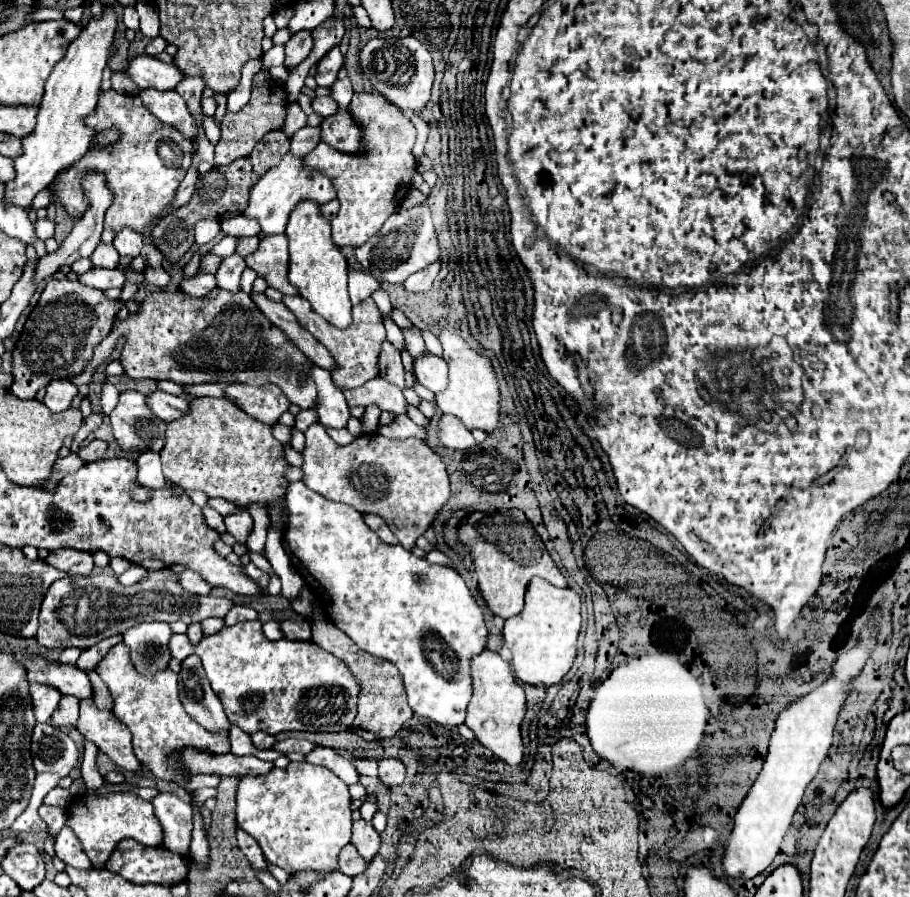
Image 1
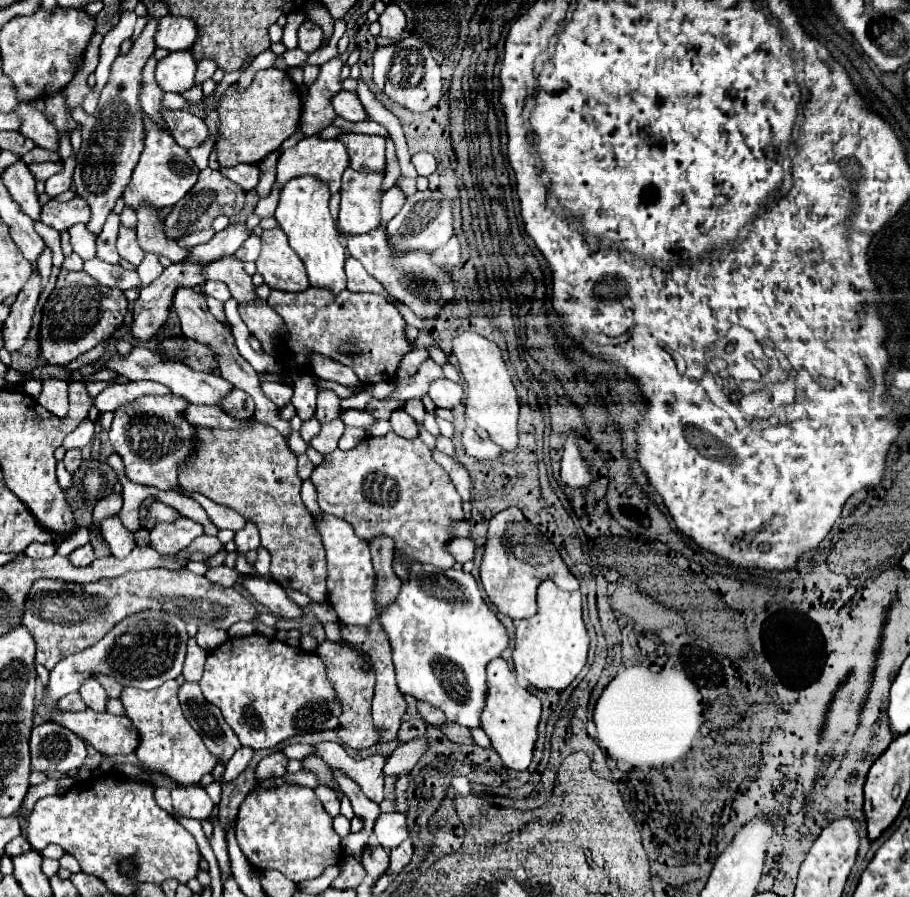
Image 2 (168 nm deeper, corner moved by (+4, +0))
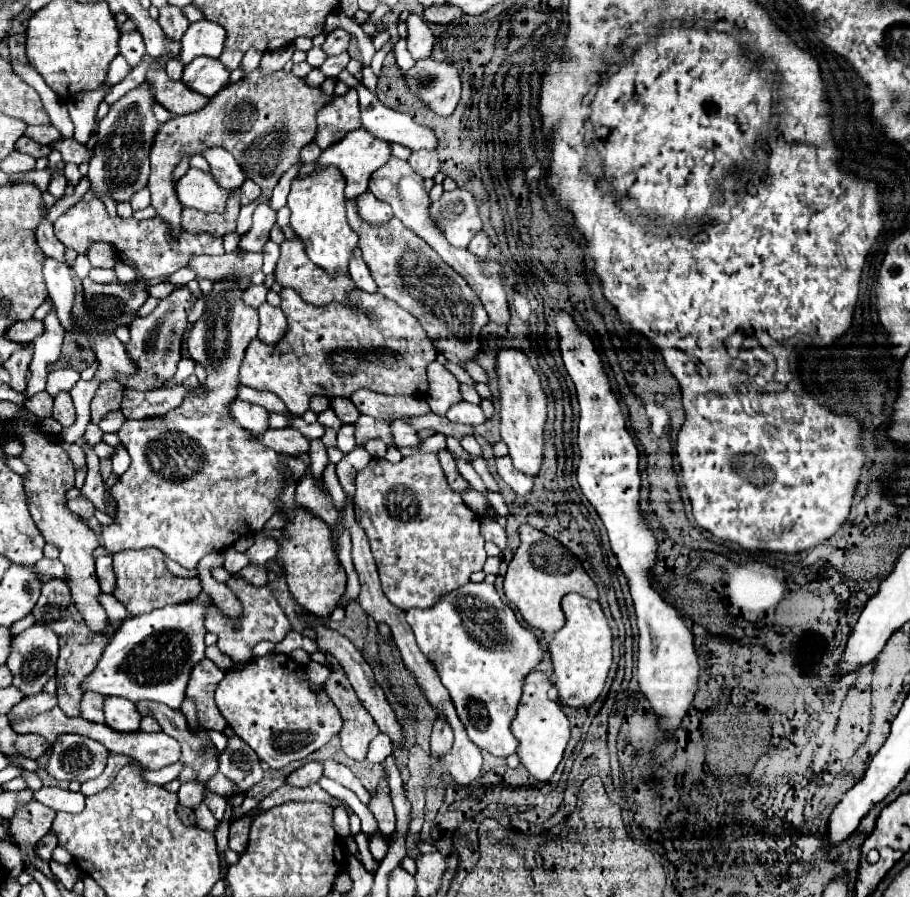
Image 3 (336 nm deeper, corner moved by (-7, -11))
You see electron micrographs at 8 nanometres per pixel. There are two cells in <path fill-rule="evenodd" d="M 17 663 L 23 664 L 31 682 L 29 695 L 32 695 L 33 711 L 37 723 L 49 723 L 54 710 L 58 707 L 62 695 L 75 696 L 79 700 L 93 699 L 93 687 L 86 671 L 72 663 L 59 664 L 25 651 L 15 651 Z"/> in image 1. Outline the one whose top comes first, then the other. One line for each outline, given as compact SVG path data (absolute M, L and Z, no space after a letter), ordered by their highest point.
M15 651L17 663L23 664L31 683L48 684L63 695L79 700L93 699L93 687L86 671L72 663L59 664L25 651Z
M31 683L29 695L32 695L37 723L49 723L63 694L54 687L49 687L48 684Z

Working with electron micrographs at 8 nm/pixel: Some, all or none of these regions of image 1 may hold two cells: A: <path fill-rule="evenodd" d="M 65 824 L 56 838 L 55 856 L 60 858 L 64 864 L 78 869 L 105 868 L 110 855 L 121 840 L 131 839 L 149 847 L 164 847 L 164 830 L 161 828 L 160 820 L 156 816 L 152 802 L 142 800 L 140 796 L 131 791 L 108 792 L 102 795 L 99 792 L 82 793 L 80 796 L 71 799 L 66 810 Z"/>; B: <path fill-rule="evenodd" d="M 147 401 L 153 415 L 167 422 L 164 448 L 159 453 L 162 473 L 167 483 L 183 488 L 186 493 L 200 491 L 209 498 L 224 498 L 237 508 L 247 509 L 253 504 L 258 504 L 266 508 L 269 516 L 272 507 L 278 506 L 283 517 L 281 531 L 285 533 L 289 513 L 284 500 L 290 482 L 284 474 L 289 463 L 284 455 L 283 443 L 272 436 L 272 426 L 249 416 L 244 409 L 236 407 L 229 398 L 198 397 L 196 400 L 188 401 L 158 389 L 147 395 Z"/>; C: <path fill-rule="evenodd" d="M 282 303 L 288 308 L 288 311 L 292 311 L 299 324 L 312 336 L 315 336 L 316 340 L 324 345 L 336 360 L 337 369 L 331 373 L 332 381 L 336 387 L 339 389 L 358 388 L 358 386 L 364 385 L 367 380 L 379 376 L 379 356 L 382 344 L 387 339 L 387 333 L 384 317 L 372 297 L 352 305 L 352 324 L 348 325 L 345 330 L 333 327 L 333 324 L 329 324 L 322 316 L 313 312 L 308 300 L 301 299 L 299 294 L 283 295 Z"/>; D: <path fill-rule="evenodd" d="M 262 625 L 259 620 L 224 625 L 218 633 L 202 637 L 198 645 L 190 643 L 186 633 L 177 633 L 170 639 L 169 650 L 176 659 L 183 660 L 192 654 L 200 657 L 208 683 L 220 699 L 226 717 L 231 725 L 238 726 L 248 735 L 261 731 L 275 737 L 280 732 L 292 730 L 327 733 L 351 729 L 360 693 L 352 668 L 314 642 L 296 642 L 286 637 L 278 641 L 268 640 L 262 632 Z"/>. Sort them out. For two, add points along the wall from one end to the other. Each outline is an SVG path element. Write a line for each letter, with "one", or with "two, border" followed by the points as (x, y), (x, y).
A: two, border (65, 827), (75, 836), (83, 854), (92, 866)
B: two, border (191, 401), (188, 411), (183, 416), (170, 420), (167, 423)
C: one
D: one

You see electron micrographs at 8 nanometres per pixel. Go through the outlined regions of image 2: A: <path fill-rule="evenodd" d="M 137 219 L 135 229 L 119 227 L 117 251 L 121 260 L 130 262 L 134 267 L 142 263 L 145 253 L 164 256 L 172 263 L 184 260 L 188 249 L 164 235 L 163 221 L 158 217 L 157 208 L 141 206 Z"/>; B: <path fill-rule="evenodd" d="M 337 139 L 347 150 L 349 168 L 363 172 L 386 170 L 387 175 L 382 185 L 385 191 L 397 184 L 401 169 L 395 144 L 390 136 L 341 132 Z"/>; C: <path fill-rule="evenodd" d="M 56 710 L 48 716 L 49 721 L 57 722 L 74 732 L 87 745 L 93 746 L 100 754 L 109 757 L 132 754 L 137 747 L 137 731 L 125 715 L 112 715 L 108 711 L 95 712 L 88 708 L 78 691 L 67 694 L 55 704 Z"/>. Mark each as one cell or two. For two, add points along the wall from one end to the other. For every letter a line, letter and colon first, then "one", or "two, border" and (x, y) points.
A: two, border (135, 228), (137, 244), (144, 253)
B: two, border (385, 137), (385, 153), (386, 169)
C: two, border (87, 707), (79, 711), (57, 711)

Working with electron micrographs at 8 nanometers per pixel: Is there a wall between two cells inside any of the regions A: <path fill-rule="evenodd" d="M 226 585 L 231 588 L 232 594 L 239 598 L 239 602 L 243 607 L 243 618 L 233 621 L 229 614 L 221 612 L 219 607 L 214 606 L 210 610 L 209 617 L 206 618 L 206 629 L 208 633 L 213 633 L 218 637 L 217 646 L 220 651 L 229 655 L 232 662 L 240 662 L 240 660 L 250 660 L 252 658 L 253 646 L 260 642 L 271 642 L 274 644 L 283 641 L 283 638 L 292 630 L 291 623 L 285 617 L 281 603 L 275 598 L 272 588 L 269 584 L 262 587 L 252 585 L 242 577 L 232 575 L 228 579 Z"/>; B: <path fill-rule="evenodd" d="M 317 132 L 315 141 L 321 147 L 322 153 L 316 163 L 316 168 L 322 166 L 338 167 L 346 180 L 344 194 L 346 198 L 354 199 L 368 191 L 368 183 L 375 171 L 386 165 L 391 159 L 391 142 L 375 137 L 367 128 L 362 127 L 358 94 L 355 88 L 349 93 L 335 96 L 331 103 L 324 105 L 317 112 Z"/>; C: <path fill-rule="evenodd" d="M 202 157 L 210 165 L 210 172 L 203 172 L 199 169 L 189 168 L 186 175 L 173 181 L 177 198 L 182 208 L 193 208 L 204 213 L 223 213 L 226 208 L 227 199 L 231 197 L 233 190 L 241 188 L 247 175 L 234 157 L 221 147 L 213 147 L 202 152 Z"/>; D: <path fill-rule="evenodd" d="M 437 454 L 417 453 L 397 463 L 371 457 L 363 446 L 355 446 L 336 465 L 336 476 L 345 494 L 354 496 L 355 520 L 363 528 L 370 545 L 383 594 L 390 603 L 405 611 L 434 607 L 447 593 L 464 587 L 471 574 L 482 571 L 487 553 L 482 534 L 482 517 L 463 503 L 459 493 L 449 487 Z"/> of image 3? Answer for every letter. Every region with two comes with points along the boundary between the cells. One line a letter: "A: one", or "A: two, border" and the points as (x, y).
A: one
B: two, border (361, 127), (359, 126), (351, 130), (341, 140), (322, 150)
C: two, border (210, 171), (223, 186), (233, 189)
D: two, border (374, 458), (355, 474), (353, 479), (355, 486), (354, 495)

